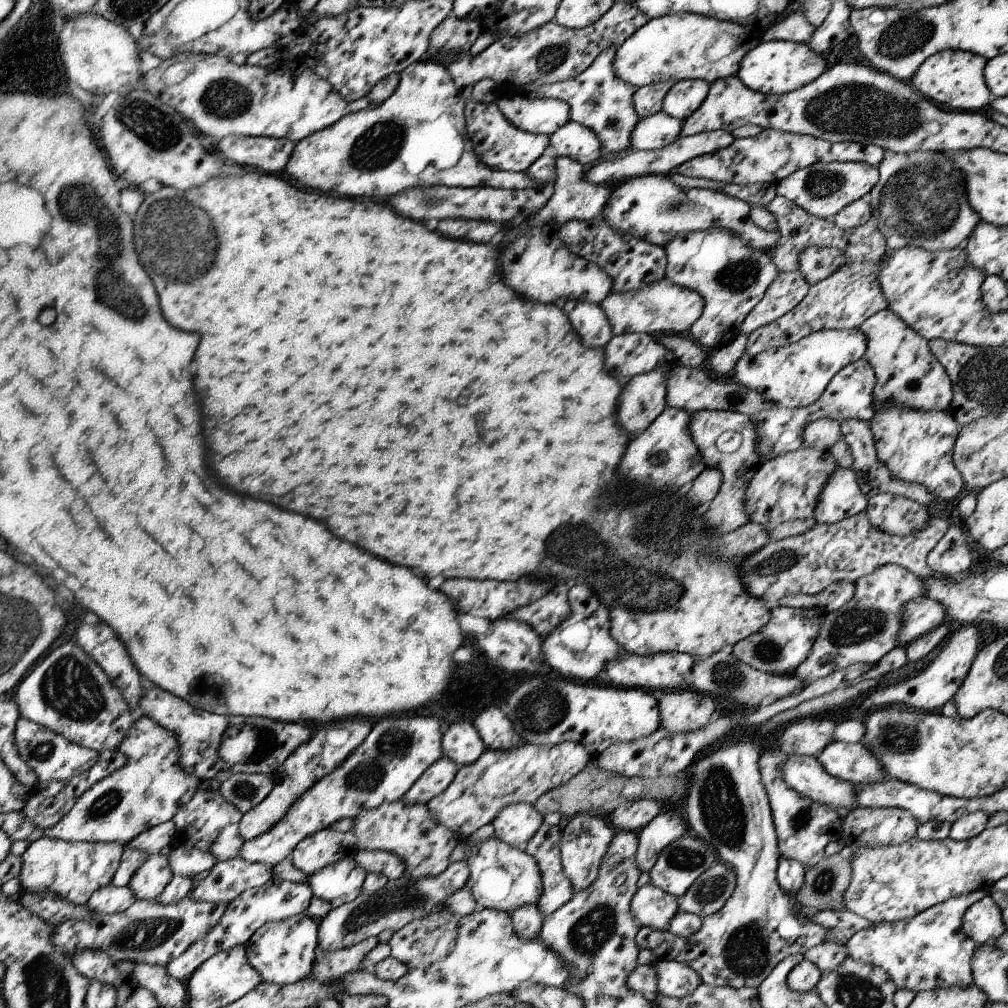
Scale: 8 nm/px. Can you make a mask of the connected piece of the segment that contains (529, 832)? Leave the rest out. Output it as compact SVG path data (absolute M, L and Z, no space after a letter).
M514 803L502 809L491 822L495 836L502 842L524 849L525 844L544 823L535 805Z

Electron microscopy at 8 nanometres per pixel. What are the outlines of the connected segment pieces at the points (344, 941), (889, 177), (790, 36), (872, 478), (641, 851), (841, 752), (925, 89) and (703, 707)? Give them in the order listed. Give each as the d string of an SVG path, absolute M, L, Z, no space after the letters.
M466 860L450 863L447 870L438 877L413 879L406 873L396 880L389 880L382 890L360 893L354 901L332 909L318 921L315 954L337 951L354 946L368 937L376 937L384 929L400 930L409 922L427 917L429 914L446 909L447 898L466 884L470 874Z
M887 151L877 166L879 179L869 192L871 222L884 235L887 248L922 247L941 251L958 247L980 221L967 199L965 173L952 166L950 154L935 151Z
M800 10L787 16L782 15L778 22L768 27L762 34L762 41L792 41L797 43L810 42L817 28L803 15Z
M850 419L843 421L839 427L842 433L842 439L847 442L851 454L851 469L855 472L860 490L868 500L877 494L888 493L915 500L916 502L922 503L925 507L930 506L934 502L935 496L921 485L907 483L891 476L889 470L885 468L881 460L877 457L870 421Z
M664 809L638 834L635 861L642 873L649 873L655 865L657 854L671 842L689 832L684 817L678 811Z
M834 741L818 756L828 774L853 785L871 785L886 778L884 765L862 742Z
M943 50L929 56L908 81L923 97L950 111L985 111L992 94L984 78L987 60L963 50Z
M692 688L666 691L658 702L661 726L671 733L692 733L712 720L714 702Z

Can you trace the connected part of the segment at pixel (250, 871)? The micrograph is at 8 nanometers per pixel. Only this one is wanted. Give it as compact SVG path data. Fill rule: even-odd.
M236 857L217 862L206 874L192 878L195 888L189 897L195 901L229 903L245 890L264 886L272 878L273 869L269 866Z

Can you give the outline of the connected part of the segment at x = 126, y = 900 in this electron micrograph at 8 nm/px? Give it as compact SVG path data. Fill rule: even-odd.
M112 884L98 890L87 902L87 909L92 913L119 913L130 908L136 900L132 889L117 887Z

